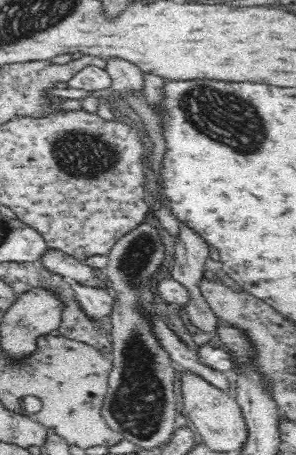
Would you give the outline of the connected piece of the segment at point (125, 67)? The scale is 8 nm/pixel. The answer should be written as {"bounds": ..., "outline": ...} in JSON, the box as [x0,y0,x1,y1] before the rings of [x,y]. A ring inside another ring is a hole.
{"bounds":[106,55,144,93],"outline":[[[110,55],[106,57],[106,71],[112,75],[112,89],[114,91],[136,91],[136,93],[142,93],[142,83],[144,83],[144,77],[142,77],[142,69],[136,67],[136,63],[128,61],[128,59],[122,59],[118,55]]]}

